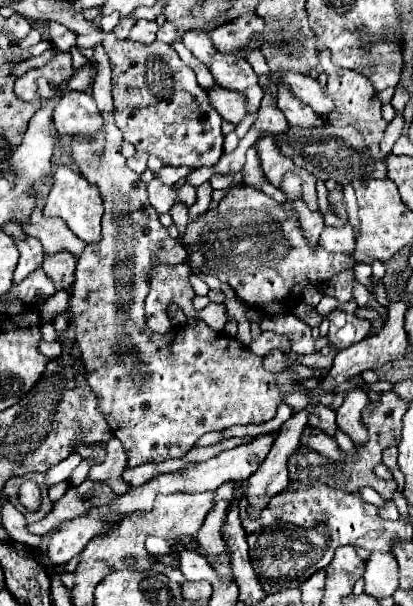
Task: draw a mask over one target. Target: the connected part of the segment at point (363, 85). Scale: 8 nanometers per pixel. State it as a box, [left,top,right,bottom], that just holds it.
[318,50,388,160]

